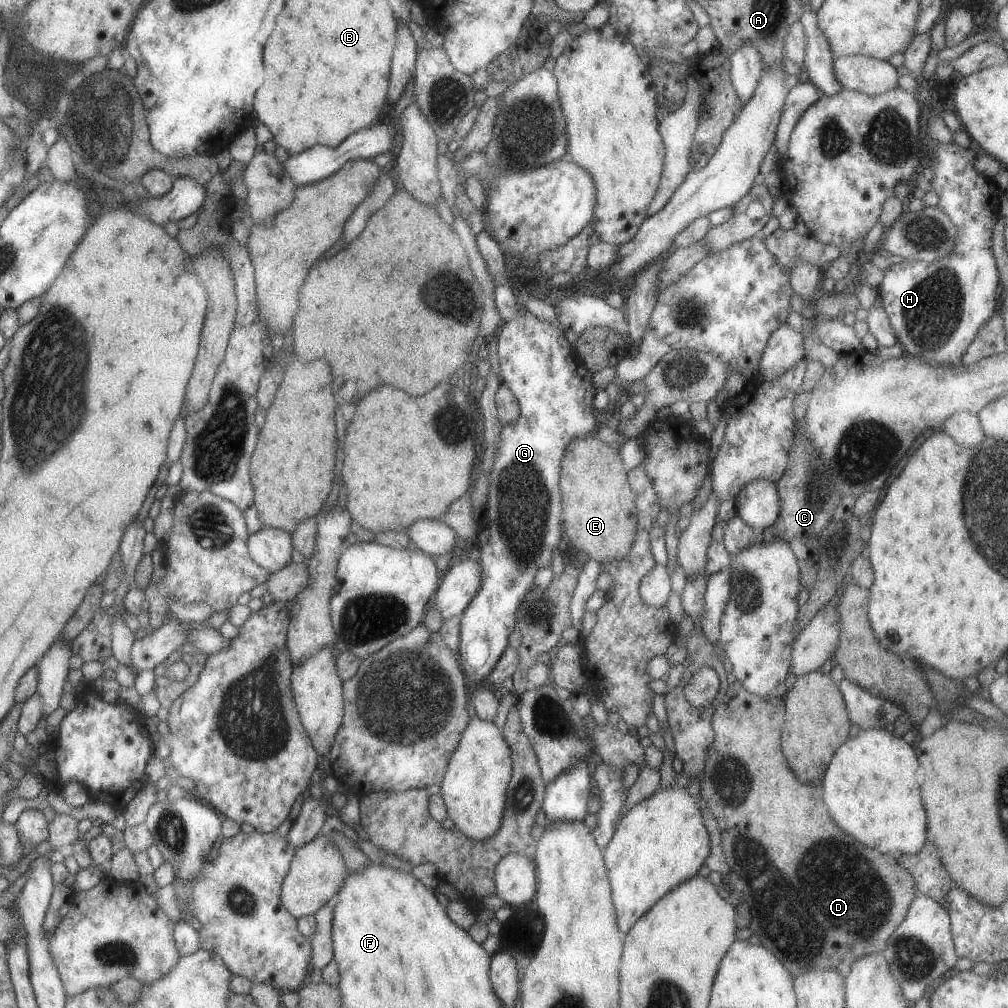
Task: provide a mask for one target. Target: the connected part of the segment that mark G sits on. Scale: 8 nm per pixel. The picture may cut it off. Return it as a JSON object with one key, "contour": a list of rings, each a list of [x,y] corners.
{"contour":[[[482,229],[475,235],[475,244],[496,283],[494,301],[500,319],[505,321],[505,326],[495,341],[500,380],[513,393],[520,410],[519,418],[513,424],[502,425],[493,468],[486,478],[487,500],[481,514],[481,526],[478,525],[478,533],[472,541],[482,568],[481,584],[462,612],[460,620],[460,643],[457,651],[461,659],[460,667],[465,672],[466,684],[489,686],[489,673],[508,647],[509,635],[516,628],[516,608],[522,596],[533,586],[535,571],[542,566],[548,566],[553,549],[563,545],[560,464],[565,447],[572,439],[582,439],[595,434],[596,420],[591,403],[595,392],[592,373],[577,359],[566,336],[558,328],[539,320],[517,302],[512,290],[512,280],[505,276],[504,254],[495,240]]]}

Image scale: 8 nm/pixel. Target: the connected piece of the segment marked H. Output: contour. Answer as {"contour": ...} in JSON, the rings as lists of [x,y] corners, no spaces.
{"contour":[[[938,143],[935,150],[927,153],[927,164],[934,172],[933,179],[929,181],[930,188],[939,198],[937,207],[949,217],[956,228],[954,254],[930,263],[904,260],[891,264],[883,271],[884,277],[877,286],[884,311],[905,354],[929,364],[959,365],[965,349],[979,332],[979,327],[996,312],[998,272],[990,249],[990,240],[993,225],[998,218],[1001,190],[991,179],[973,170],[975,160],[969,149],[964,150],[955,143]]]}

